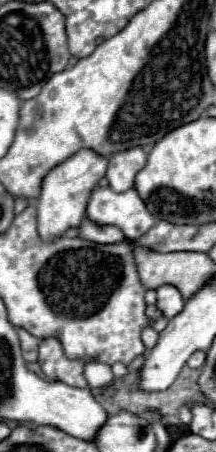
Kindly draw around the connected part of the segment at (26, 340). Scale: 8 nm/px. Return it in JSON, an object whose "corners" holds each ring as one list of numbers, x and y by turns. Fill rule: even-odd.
{"corners":[[19,330,19,340,21,340,21,350,23,350,23,358,27,362,37,362,37,348,39,348,39,340,35,336,31,336,27,330]]}

